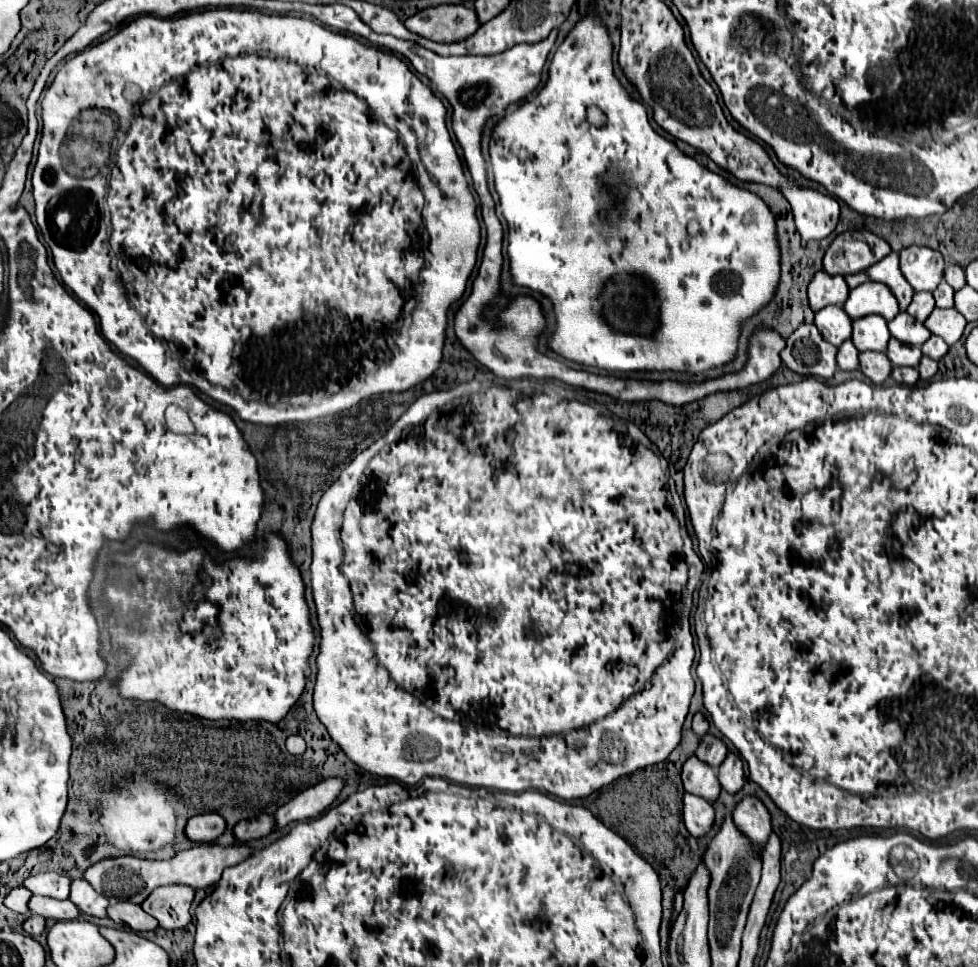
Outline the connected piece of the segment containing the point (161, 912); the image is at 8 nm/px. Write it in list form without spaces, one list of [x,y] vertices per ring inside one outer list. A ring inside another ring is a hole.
[[[171,884],[155,888],[149,898],[141,904],[143,910],[159,920],[161,928],[175,930],[185,928],[191,922],[191,902],[193,902],[195,890],[185,884]]]

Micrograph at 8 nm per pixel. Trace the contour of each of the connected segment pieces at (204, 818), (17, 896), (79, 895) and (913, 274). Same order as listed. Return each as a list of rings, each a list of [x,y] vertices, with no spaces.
[[[199,814],[187,822],[187,836],[193,842],[213,842],[225,832],[225,818],[219,814]]]
[[[23,886],[19,888],[13,888],[7,896],[5,896],[5,906],[11,908],[13,912],[19,912],[19,914],[29,914],[29,900],[31,900],[31,892]]]
[[[85,878],[73,880],[69,898],[85,914],[91,914],[91,916],[97,916],[97,918],[105,918],[107,916],[107,906],[109,906],[107,896],[101,896],[101,892],[91,888],[91,884]]]
[[[909,246],[899,252],[901,272],[915,292],[933,292],[943,280],[943,254],[927,246]]]

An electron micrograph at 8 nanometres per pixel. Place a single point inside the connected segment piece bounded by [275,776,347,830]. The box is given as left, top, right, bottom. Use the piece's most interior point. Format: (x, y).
(310, 803)

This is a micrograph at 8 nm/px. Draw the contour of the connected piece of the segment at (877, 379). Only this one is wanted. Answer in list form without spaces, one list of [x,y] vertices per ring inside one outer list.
[[[861,352],[861,372],[875,384],[881,384],[887,376],[891,376],[891,360],[883,352]]]

